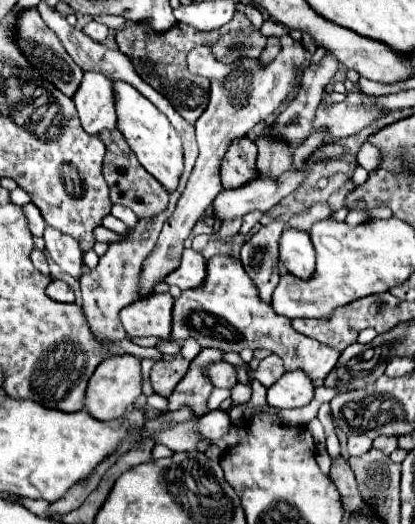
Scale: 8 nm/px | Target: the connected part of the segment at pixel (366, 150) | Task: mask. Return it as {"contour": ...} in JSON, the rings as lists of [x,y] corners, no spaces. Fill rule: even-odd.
{"contour":[[[363,143],[361,145],[361,149],[359,149],[359,153],[357,153],[357,163],[361,165],[361,167],[365,167],[367,171],[373,171],[373,169],[377,169],[377,165],[379,165],[379,151],[373,147],[373,145],[369,145],[369,143]]]}

